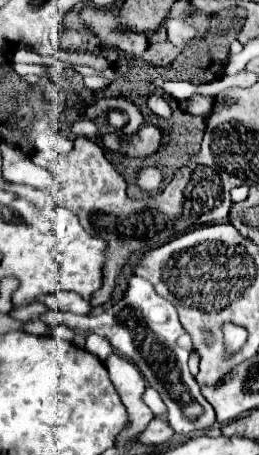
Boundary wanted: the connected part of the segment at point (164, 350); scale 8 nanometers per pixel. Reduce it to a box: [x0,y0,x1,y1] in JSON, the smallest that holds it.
[39,276,215,434]

